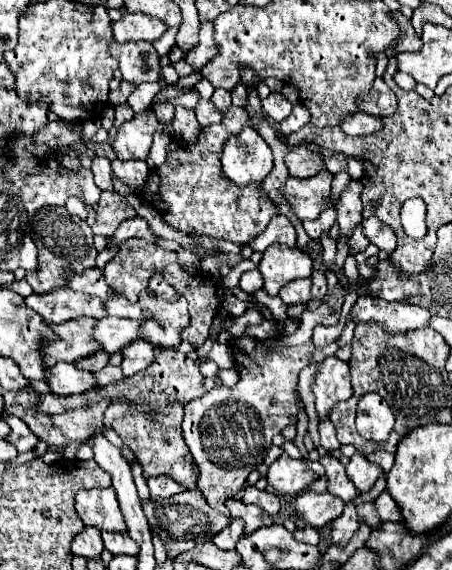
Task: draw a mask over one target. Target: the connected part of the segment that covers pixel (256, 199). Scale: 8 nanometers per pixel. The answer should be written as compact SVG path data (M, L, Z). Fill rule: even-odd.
M232 105L226 111L222 123L200 131L194 145L172 139L168 145L166 163L150 173L148 183L136 195L142 201L154 205L162 213L164 221L182 233L196 231L198 235L226 239L238 245L250 243L278 211L258 189L258 185L252 183L252 187L236 187L220 171L220 153L224 141L230 135L238 135L246 125L248 113L242 107Z

